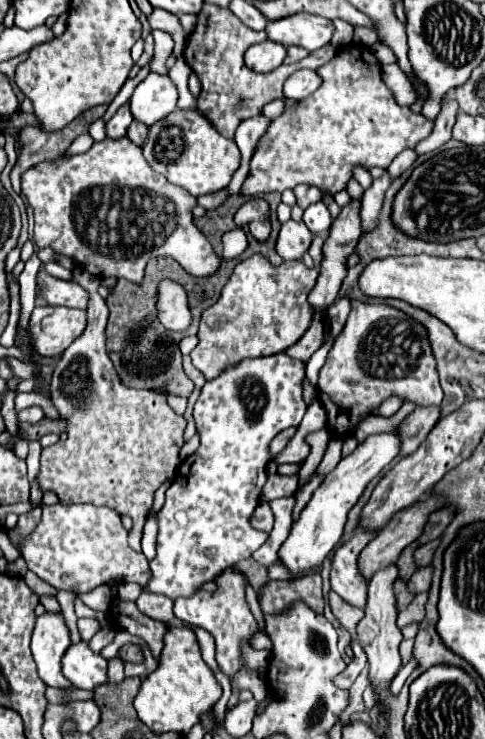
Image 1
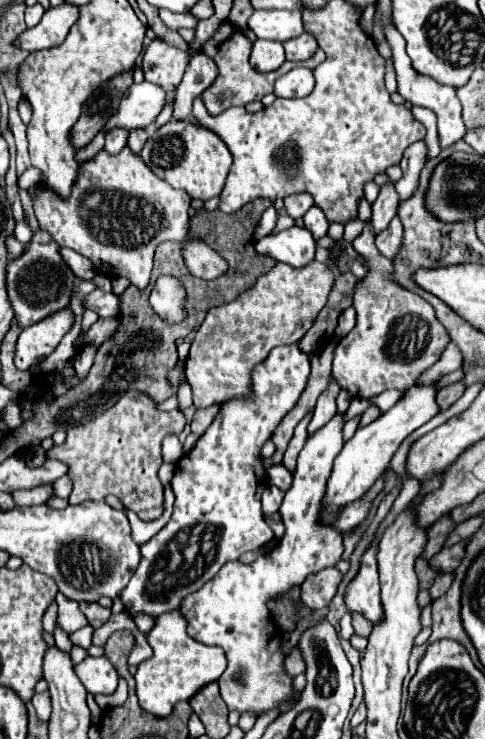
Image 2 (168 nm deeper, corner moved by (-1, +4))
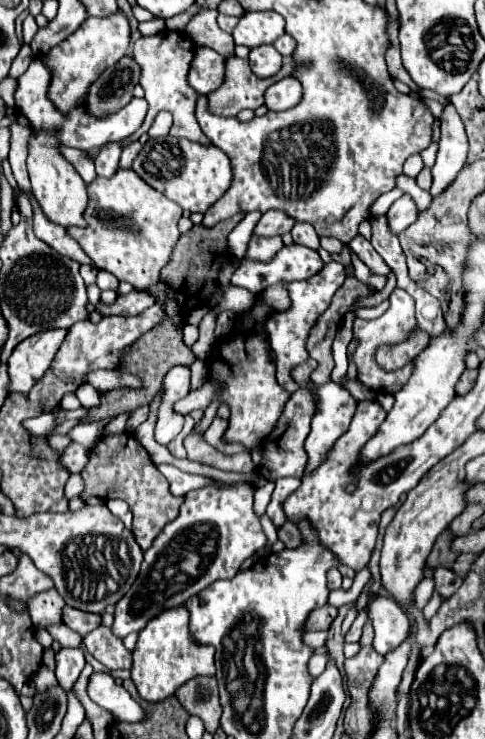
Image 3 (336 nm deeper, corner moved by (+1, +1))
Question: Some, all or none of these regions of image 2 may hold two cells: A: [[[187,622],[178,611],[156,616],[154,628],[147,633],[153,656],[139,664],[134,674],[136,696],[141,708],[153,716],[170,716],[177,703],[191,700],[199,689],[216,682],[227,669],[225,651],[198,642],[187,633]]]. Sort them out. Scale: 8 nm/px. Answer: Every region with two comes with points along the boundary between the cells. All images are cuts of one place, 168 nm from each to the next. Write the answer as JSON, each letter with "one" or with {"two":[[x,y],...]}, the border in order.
{"A":"one"}

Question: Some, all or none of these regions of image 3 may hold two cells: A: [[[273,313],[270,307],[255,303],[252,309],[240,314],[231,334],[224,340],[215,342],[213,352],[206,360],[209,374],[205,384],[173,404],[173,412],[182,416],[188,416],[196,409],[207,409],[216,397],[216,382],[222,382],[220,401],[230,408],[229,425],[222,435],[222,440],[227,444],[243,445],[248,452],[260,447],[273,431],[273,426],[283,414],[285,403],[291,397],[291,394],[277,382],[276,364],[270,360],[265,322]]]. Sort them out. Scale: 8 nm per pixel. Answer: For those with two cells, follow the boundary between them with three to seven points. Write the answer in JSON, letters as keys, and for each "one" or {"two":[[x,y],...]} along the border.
{"A":"one"}

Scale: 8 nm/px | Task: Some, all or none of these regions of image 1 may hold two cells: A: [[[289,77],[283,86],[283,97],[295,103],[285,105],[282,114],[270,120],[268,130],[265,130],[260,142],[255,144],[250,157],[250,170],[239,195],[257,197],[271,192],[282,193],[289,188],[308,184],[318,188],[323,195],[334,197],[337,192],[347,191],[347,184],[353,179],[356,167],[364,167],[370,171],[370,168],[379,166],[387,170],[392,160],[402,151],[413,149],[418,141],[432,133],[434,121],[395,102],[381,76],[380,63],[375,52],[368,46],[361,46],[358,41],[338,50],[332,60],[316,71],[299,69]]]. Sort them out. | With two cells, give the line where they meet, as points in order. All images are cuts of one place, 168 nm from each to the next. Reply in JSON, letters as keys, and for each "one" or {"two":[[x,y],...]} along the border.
{"A":{"two":[[316,71],[316,74],[321,79],[321,84],[311,94],[295,101]]}}

